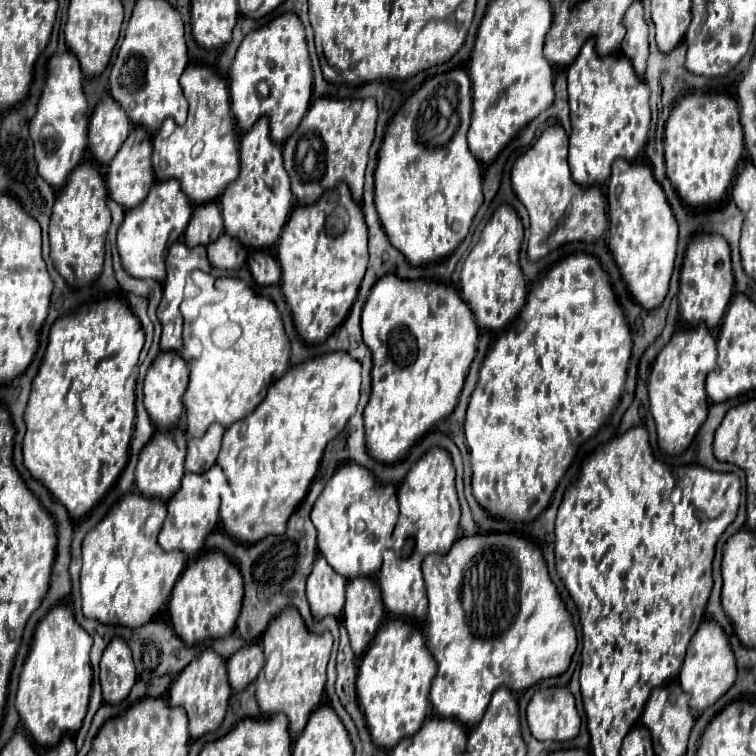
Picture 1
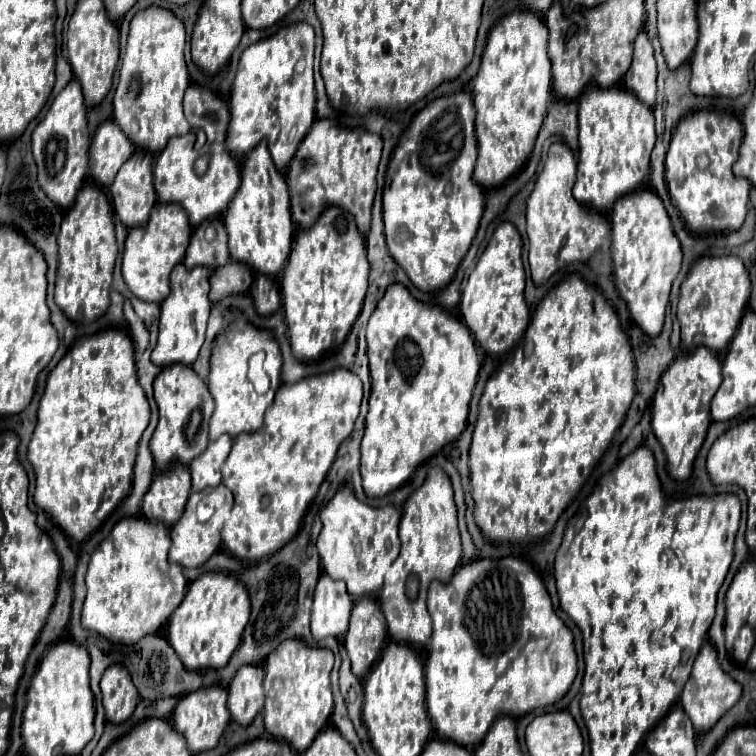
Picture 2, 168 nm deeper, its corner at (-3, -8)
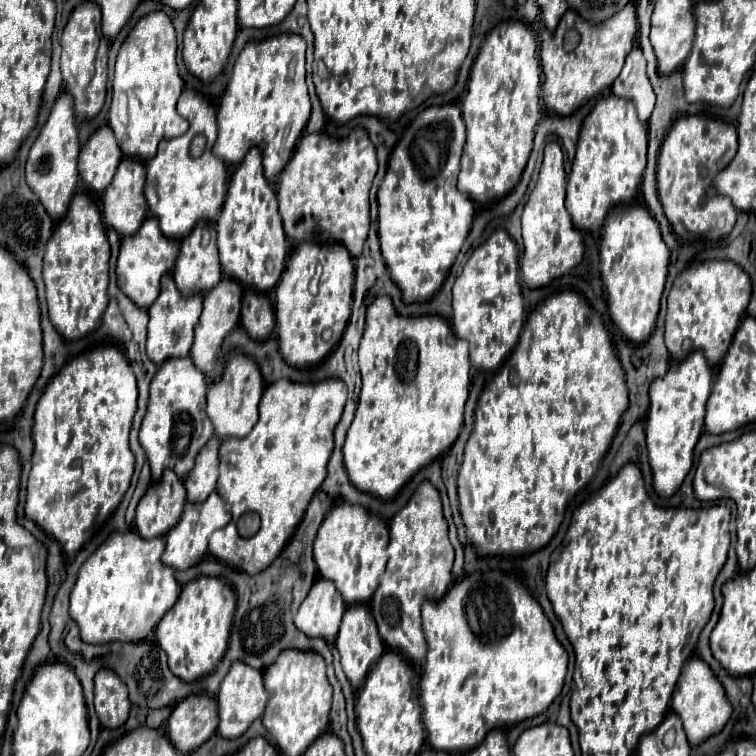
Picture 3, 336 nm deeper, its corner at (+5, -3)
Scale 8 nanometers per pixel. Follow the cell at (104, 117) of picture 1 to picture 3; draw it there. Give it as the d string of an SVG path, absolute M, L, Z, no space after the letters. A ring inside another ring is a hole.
M101 126L81 150L79 174L91 190L105 192L105 188L113 180L119 162L121 162L119 142L113 130L109 130L109 126Z

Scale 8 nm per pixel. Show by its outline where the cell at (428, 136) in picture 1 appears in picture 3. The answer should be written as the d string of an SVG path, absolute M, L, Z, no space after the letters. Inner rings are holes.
M457 104L429 106L425 108L405 130L403 138L395 146L389 158L389 168L377 194L379 202L379 242L381 254L385 258L387 270L393 274L393 282L403 292L405 302L423 302L429 300L443 284L449 274L451 264L455 262L475 216L475 204L469 194L461 194L457 188L459 160L465 144L465 124L461 118L461 108Z

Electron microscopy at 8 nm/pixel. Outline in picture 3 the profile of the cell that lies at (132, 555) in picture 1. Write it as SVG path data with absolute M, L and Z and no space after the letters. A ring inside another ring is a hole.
M111 532L109 538L83 562L79 570L77 584L71 592L69 614L81 630L81 638L89 644L107 644L107 642L139 642L151 636L157 622L165 612L177 602L181 586L173 576L173 568L161 562L165 550L165 538L157 536L151 540L141 538L137 532Z

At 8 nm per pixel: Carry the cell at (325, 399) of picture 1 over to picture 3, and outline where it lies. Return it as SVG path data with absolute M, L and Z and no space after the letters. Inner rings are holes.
M287 378L269 384L259 402L259 418L257 428L245 438L227 438L219 448L219 480L217 494L223 498L231 520L227 526L217 530L209 540L209 552L247 574L259 574L265 570L277 554L283 550L297 524L301 522L305 508L313 496L313 492L321 486L327 474L327 462L333 452L333 430L341 420L343 408L347 402L347 386L341 378L325 378L321 382L299 384ZM245 512L257 512L261 516L261 528L255 536L243 538L237 530L237 522Z

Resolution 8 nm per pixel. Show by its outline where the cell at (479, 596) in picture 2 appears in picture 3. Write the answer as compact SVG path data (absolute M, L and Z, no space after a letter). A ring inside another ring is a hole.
M489 570L477 582L463 578L441 600L427 600L421 618L427 640L421 706L435 750L471 750L489 730L541 714L561 694L567 652L539 602L515 576Z

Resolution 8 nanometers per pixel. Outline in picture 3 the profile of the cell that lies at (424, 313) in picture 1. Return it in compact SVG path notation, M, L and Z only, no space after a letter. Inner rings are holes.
M381 296L377 298L365 316L365 332L359 344L359 366L361 366L361 378L363 378L363 386L361 386L361 396L357 402L357 414L353 424L347 430L347 438L343 444L343 460L345 460L345 470L349 474L349 480L355 488L363 490L363 492L371 492L379 498L393 498L399 488L415 474L419 472L423 466L431 464L433 460L437 460L439 456L443 456L451 444L455 442L455 438L459 436L461 424L463 424L463 406L469 394L469 384L471 384L471 364L469 364L469 350L465 346L465 340L459 340L457 334L451 330L451 326L437 314L423 314L423 316L399 316L393 300L389 296Z

